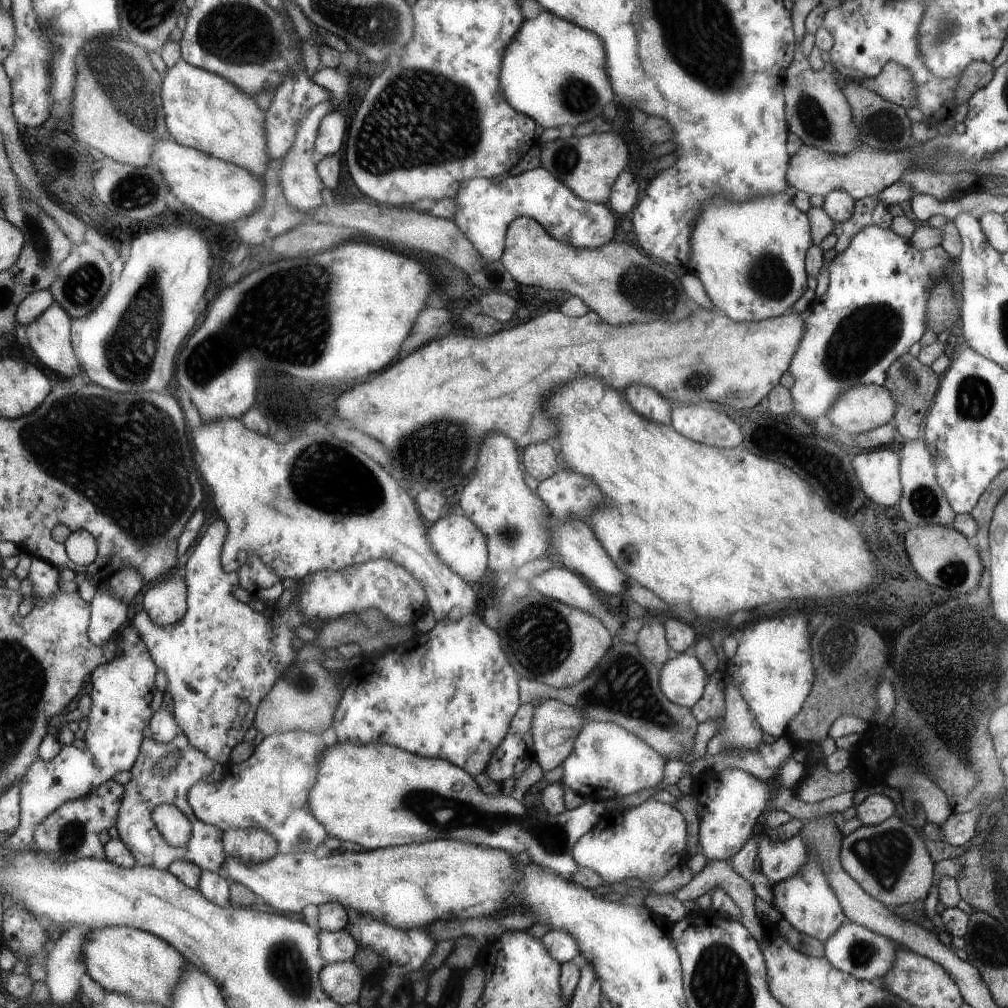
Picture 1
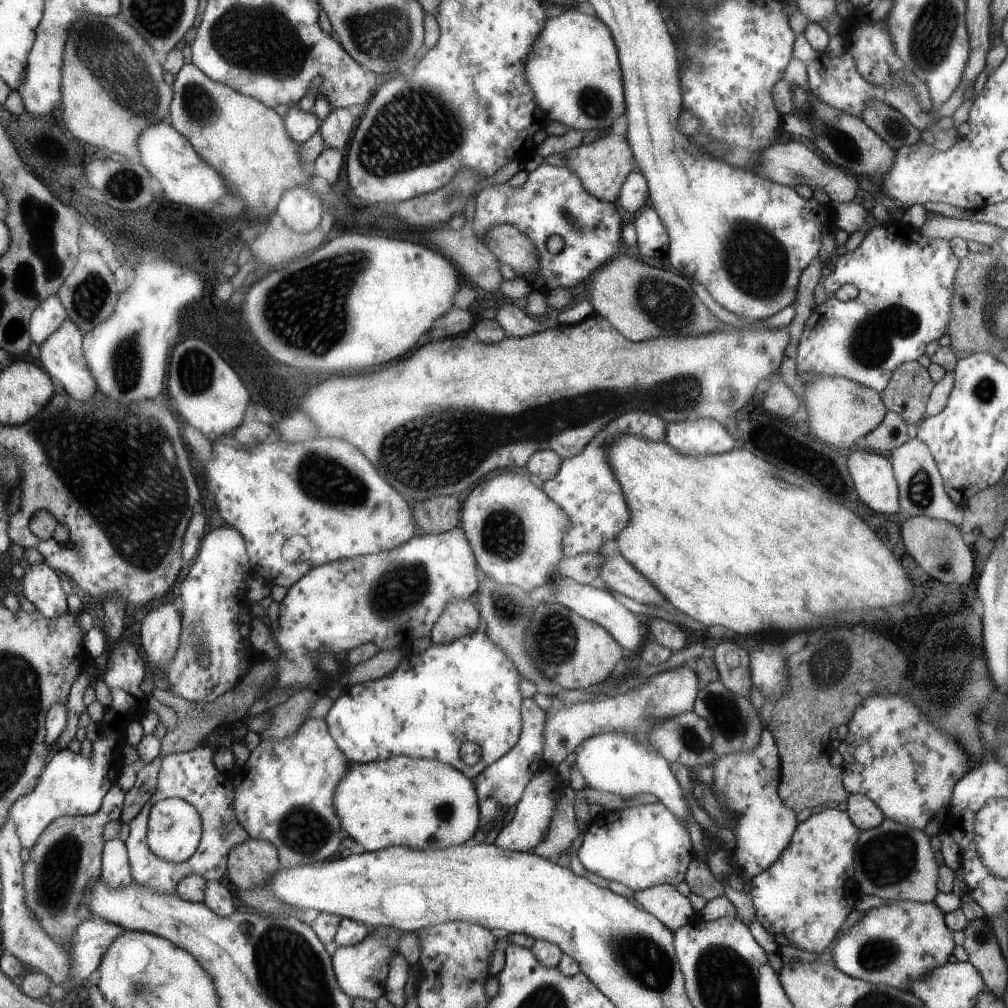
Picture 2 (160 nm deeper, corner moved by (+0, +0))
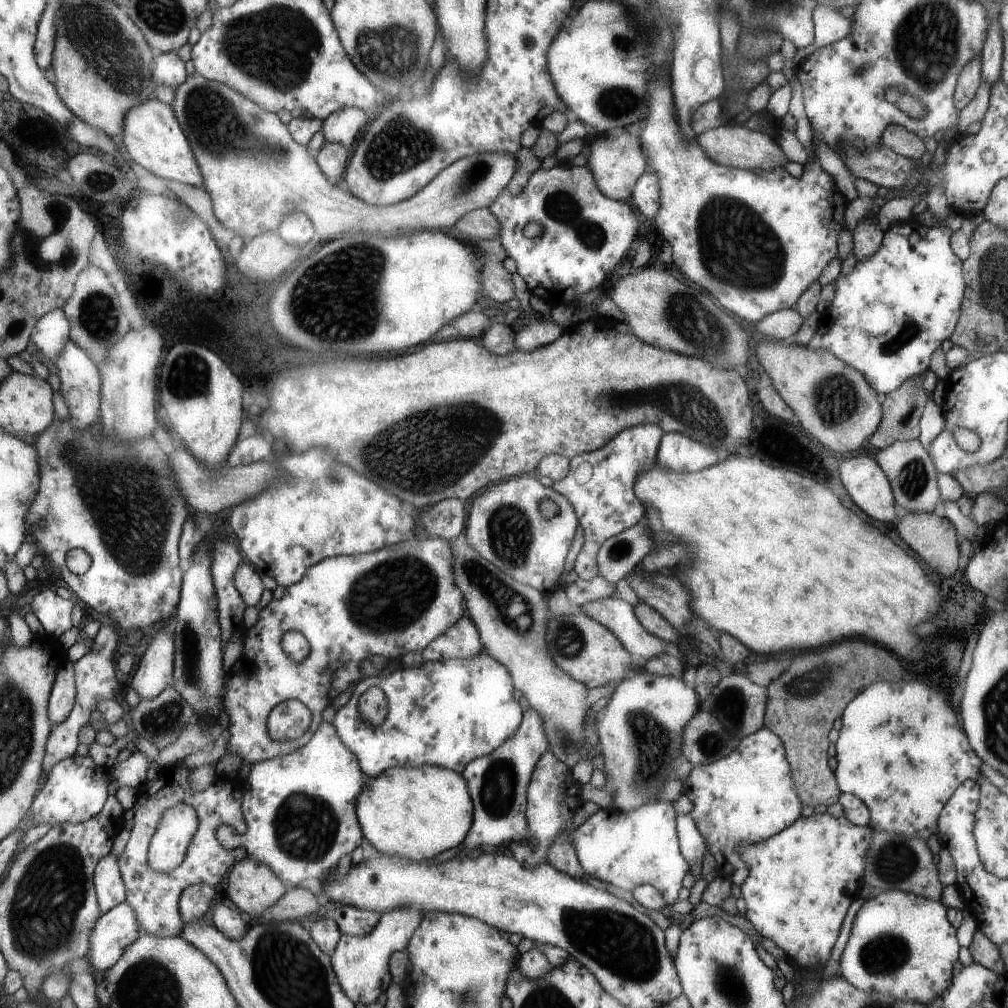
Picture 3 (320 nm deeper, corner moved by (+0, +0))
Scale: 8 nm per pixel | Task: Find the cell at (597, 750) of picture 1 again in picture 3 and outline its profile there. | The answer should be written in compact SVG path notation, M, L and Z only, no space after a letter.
M687 813L676 816L676 833L679 835L681 854L688 865L701 862L705 856L706 842Z

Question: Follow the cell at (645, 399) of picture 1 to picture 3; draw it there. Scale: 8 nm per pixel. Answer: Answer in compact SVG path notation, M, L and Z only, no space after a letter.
M644 424L623 429L615 437L609 439L603 446L588 453L579 453L568 459L567 474L560 481L553 481L551 488L568 499L569 504L576 510L577 522L583 529L583 544L575 558L572 569L578 578L584 581L597 576L597 550L609 537L619 534L622 530L636 525L644 518L643 503L636 497L636 478L643 473L649 473L656 462L656 450L664 432L655 425Z

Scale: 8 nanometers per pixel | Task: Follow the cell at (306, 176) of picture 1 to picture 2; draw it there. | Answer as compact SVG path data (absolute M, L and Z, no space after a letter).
M296 186L286 191L277 213L291 230L308 233L318 228L325 211L322 198L313 188Z

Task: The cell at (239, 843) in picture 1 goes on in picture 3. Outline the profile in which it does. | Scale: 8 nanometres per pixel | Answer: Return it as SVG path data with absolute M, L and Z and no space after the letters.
M249 858L238 862L228 874L229 900L255 916L279 902L289 889L270 866Z

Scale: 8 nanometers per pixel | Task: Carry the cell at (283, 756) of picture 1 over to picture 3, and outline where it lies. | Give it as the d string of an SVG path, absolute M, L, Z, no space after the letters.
M323 721L308 745L302 746L299 750L291 751L289 754L281 755L251 766L247 780L242 784L245 789L242 794L242 811L248 822L247 840L239 840L237 846L245 847L249 850L249 859L270 866L289 888L299 886L301 882L305 882L309 878L318 878L322 883L327 882L329 878L336 874L335 870L337 864L341 862L341 858L347 856L347 854L351 854L365 840L364 828L361 826L360 819L358 818L357 797L360 796L366 782L367 777L361 768L361 763L358 761L357 755L343 742L336 726L333 723L328 724Z

